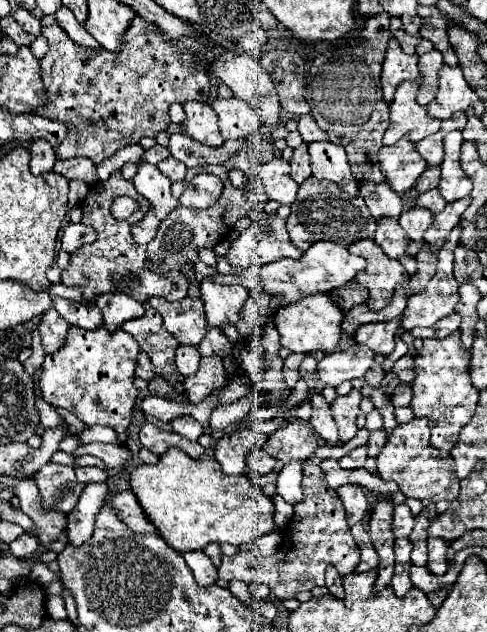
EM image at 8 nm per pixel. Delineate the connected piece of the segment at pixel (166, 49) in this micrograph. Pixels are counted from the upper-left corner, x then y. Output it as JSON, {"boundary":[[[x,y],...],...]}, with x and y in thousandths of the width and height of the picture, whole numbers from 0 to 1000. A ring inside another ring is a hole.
{"boundary":[[[283,27],[271,33],[263,52],[255,52],[255,71],[238,84],[222,84],[218,78],[197,78],[197,84],[189,84],[185,78],[164,78],[164,71],[156,71],[131,52],[131,46],[123,46],[123,40],[90,43],[86,55],[99,62],[103,71],[94,90],[82,97],[86,128],[99,141],[99,166],[70,179],[82,179],[107,191],[127,191],[140,201],[131,226],[115,236],[119,252],[172,245],[193,258],[205,258],[230,248],[242,236],[287,226],[292,217],[316,217],[324,207],[337,207],[349,198],[345,172],[353,163],[427,160],[435,131],[423,119],[423,103],[431,100],[435,84],[427,81],[409,90],[411,81],[425,71],[427,59],[421,55],[415,62],[380,59],[370,65],[341,65],[314,40],[312,46],[304,46],[304,40],[296,40],[296,33],[287,33]],[[390,95],[400,97],[396,106],[386,100]]]}

